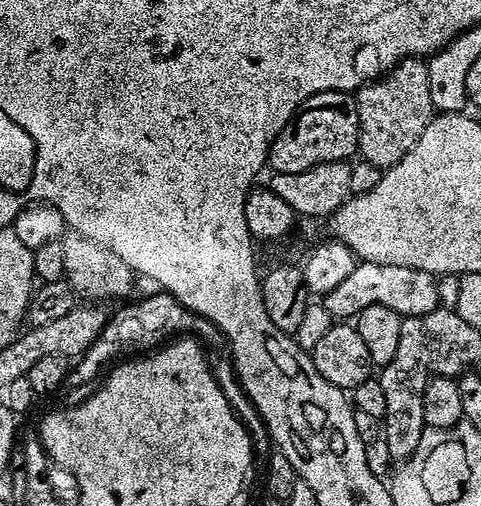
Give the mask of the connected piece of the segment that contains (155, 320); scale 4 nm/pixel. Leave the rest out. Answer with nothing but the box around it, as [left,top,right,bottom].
[66,290,220,387]

